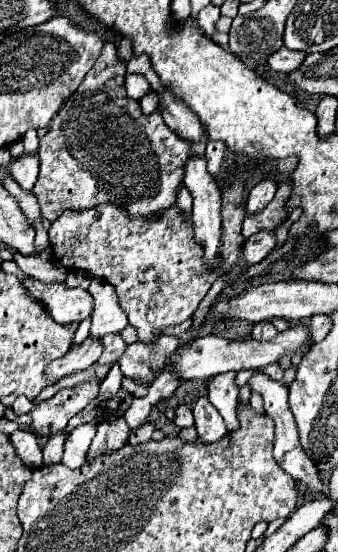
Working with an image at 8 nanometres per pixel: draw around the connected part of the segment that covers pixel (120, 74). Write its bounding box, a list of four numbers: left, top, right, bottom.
[33,42,208,222]

